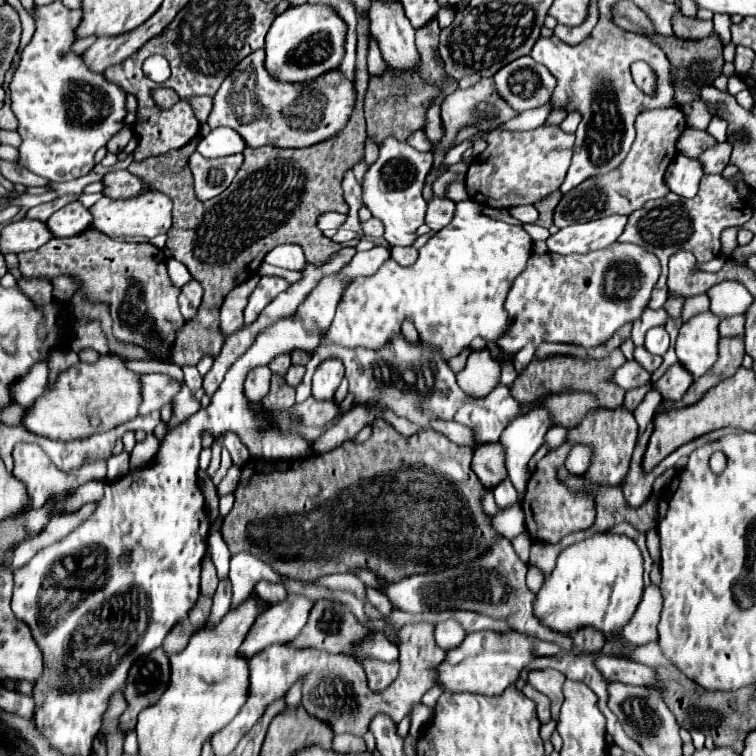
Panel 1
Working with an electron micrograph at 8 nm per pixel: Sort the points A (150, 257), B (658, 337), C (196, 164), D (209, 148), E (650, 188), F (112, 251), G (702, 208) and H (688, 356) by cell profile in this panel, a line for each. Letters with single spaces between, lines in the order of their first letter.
A F
B
C
D
E
G
H

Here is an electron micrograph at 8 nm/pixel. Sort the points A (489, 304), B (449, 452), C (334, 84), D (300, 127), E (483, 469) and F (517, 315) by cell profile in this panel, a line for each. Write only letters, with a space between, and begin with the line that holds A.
A
B
C D
E
F

